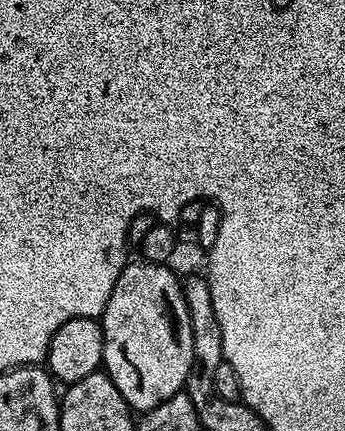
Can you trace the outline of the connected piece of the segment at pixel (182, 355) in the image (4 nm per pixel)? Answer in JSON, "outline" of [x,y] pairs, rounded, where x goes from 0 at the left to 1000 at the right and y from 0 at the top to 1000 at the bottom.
{"outline":[[[371,608],[359,619],[299,719],[299,852],[328,893],[339,893],[351,921],[362,921],[383,956],[423,958],[467,940],[467,930],[490,930],[490,921],[522,914],[539,900],[565,831],[559,763],[548,745],[548,717],[536,708],[522,640],[507,640],[493,629],[493,617],[470,610],[400,608]]]}

